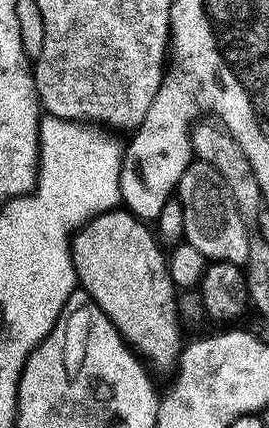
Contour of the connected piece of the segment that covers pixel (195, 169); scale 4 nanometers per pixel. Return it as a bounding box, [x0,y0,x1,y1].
[177,159,249,266]

